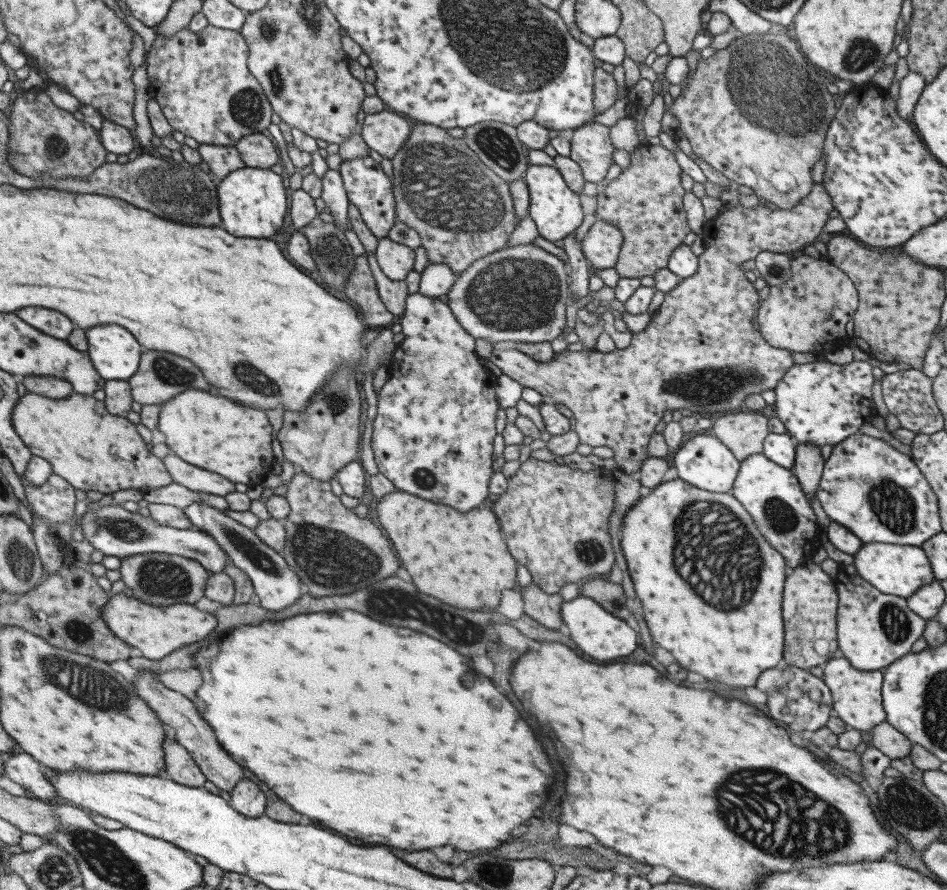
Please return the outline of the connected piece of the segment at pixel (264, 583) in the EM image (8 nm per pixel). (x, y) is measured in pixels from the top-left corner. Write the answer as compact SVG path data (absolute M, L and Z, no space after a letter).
M192 502L181 510L191 521L193 528L209 534L211 540L229 558L229 563L240 568L250 578L253 592L259 598L261 608L283 610L301 597L301 581L297 575L285 564L285 560L277 554L277 551L273 551L269 546L260 542L251 529L239 525L225 512L214 509L203 502L201 504Z

